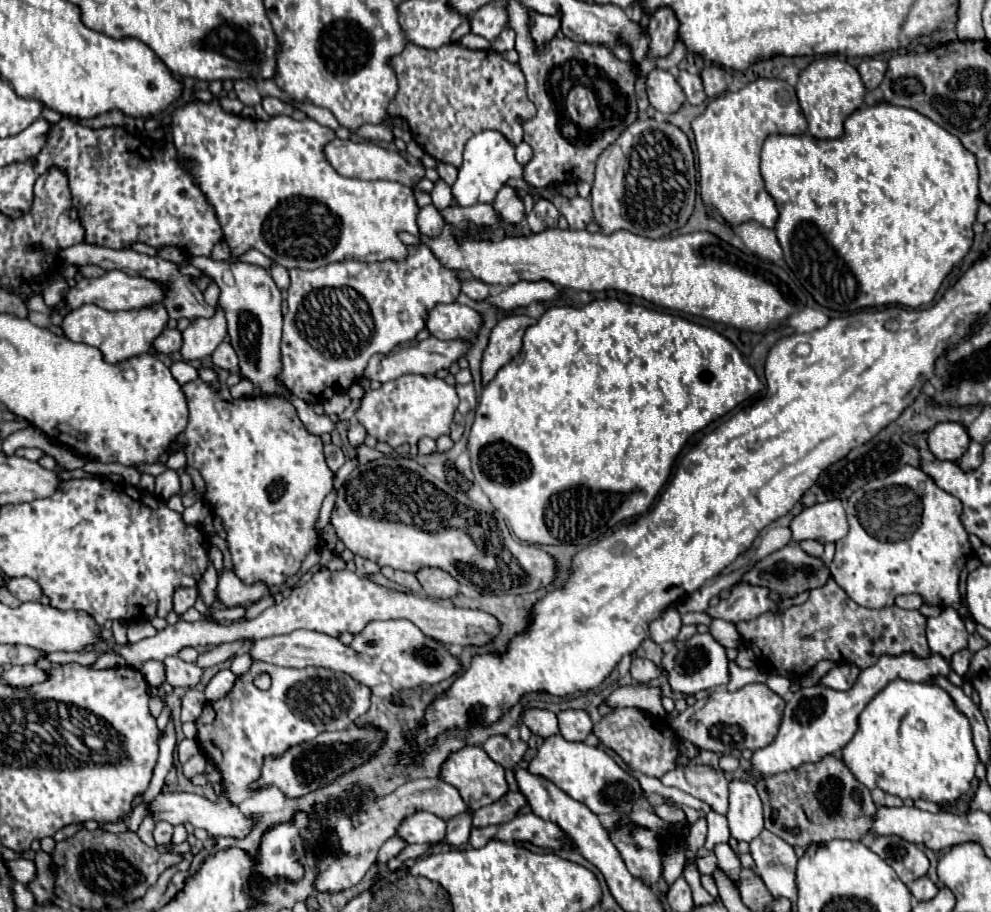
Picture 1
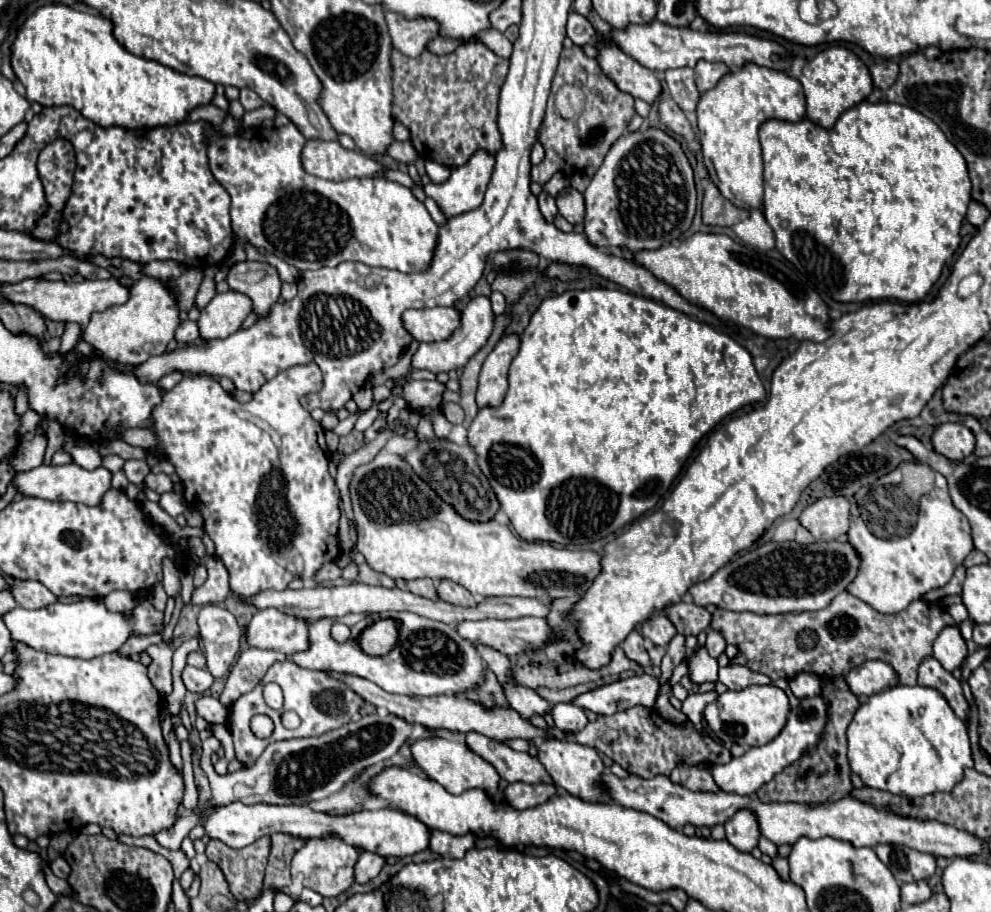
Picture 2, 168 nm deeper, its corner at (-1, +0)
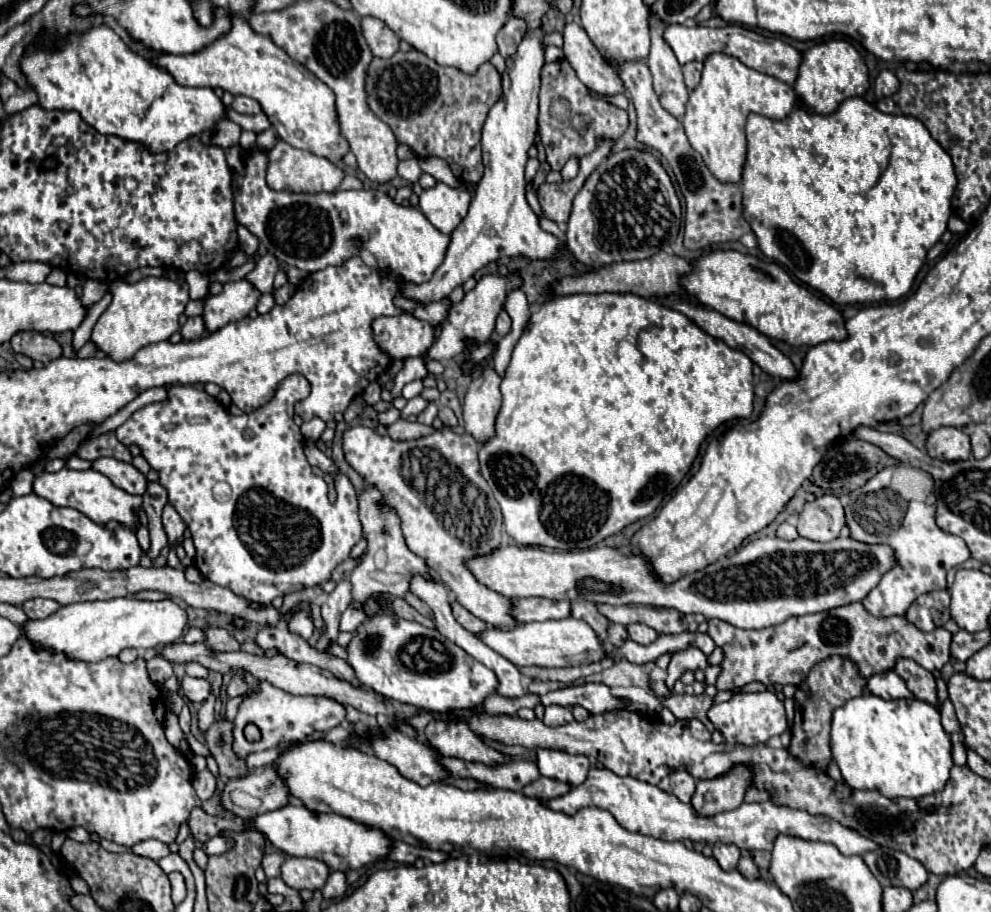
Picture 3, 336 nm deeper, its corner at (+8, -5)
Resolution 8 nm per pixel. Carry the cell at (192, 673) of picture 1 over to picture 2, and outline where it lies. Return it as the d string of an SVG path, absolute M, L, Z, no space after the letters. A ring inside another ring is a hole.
M185 666L185 670L183 670L183 682L185 682L187 690L197 692L197 694L203 694L205 690L211 688L213 676L207 670L199 670L199 668L193 668L193 666Z

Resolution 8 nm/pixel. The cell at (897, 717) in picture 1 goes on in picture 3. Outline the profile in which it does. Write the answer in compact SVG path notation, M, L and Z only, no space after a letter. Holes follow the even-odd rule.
M864 693L856 699L850 699L846 705L838 707L834 711L834 717L832 717L832 757L836 761L836 765L840 767L840 773L844 777L844 781L852 787L852 789L878 789L884 797L890 797L890 799L896 799L896 797L924 797L924 795L930 795L938 789L944 789L946 781L950 779L950 769L954 767L954 761L952 761L952 735L944 731L942 723L940 723L940 711L926 703L926 701L920 701L920 699L888 699L884 701L882 697L874 697L872 693Z

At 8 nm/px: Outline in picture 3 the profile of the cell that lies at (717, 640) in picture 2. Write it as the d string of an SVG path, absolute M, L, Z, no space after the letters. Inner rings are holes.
M688 647L680 653L674 653L672 655L672 661L668 665L668 677L666 677L666 687L670 691L674 691L674 683L680 679L680 675L690 669L690 671L696 671L696 669L706 669L706 655L702 653L702 649L698 647Z

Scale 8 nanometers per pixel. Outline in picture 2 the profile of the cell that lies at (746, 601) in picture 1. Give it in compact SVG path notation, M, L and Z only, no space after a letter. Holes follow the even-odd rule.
M693 602L671 604L663 608L663 614L671 620L677 634L683 634L683 636L699 636L711 624L711 614Z

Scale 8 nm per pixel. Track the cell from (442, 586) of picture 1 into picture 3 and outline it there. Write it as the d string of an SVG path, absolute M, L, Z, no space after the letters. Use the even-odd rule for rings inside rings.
M456 599L452 601L452 613L454 613L454 617L456 617L456 621L466 629L466 631L470 631L470 633L480 633L482 629L486 629L486 623L482 621L482 619L478 619L478 617L474 617L470 611L466 611Z

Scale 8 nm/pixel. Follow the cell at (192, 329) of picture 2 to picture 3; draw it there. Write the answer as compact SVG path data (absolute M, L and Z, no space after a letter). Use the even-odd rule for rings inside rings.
M190 317L182 327L180 327L180 335L184 341L192 341L192 339L200 339L206 333L202 317Z

